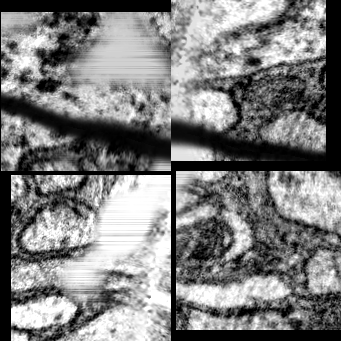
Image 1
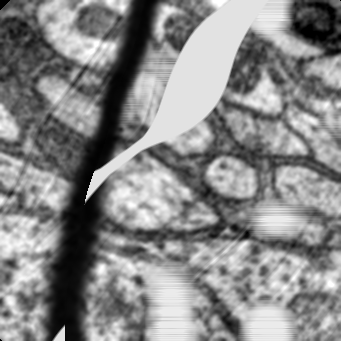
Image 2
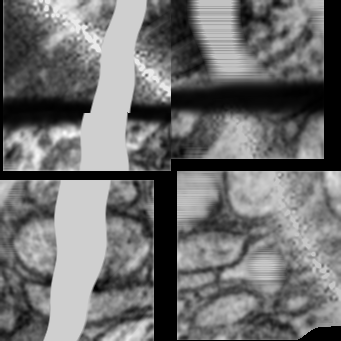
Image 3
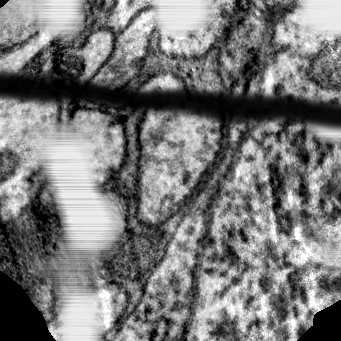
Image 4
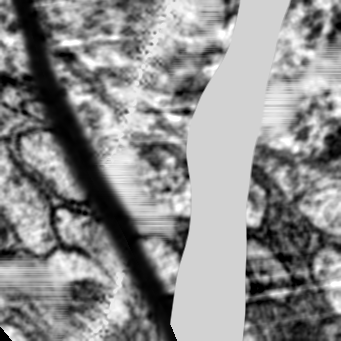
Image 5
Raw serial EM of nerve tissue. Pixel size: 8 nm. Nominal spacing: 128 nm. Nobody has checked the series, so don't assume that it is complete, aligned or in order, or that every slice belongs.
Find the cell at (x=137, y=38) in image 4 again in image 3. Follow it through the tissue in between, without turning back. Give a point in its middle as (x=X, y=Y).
(x=210, y=251)

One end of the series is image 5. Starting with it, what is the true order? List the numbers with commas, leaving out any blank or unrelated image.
5, 4, 2, 1, 3

